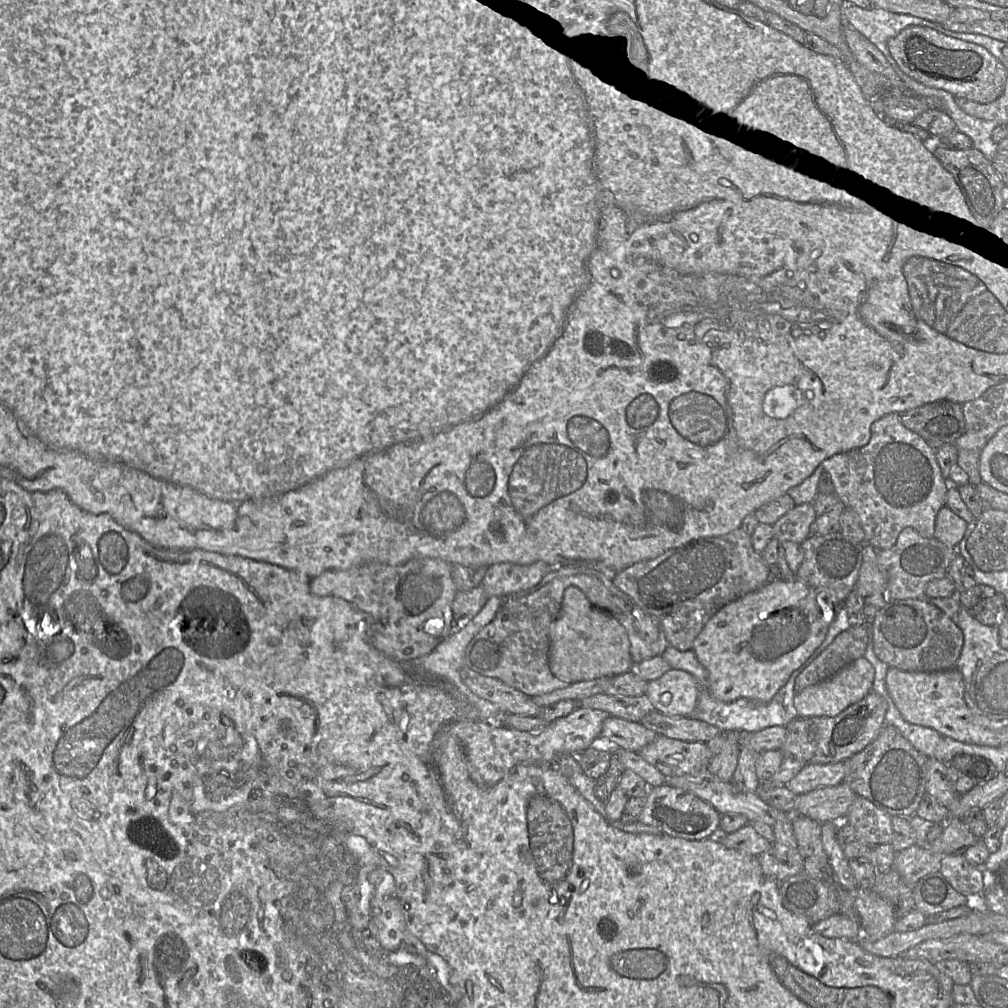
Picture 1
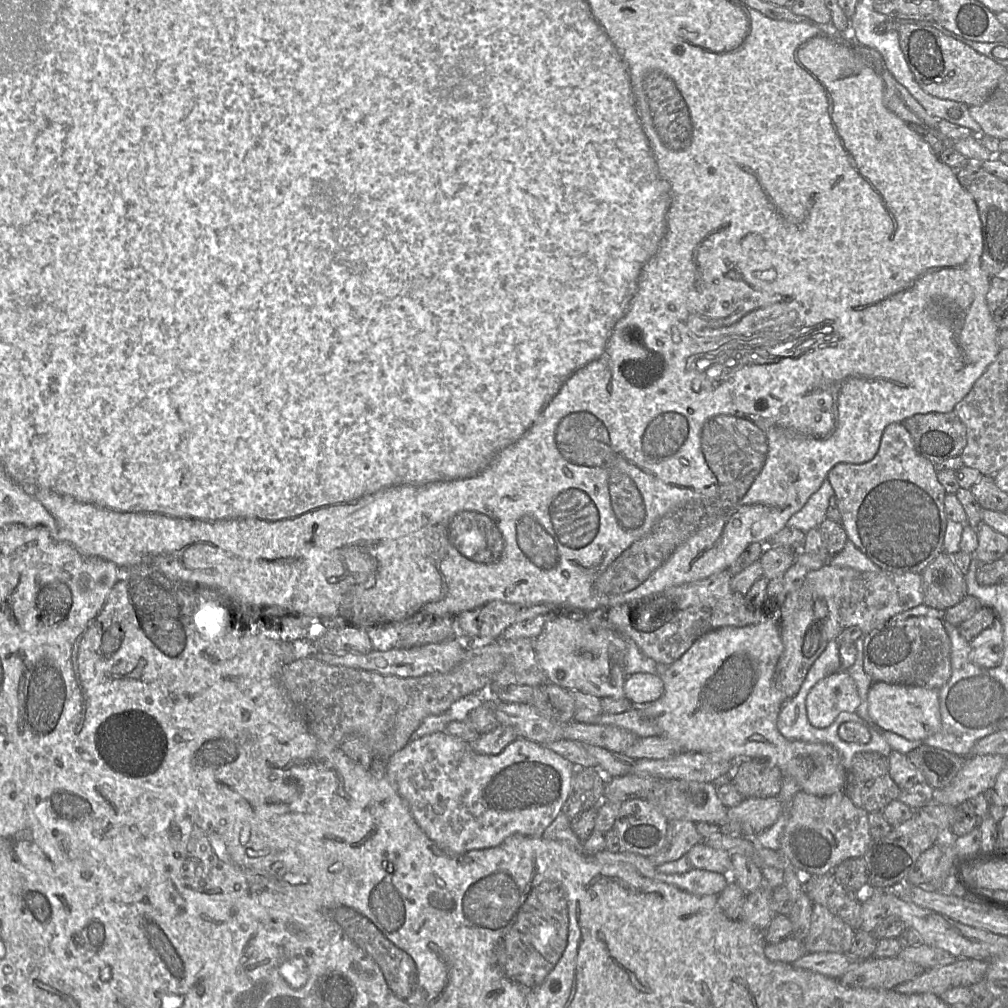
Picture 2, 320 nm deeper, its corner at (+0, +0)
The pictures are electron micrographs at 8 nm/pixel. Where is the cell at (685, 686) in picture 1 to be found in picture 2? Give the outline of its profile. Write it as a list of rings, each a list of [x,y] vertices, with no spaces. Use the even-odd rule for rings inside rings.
[[[636,673],[628,676],[625,697],[633,704],[645,704],[658,700],[664,693],[662,679],[656,674]]]

